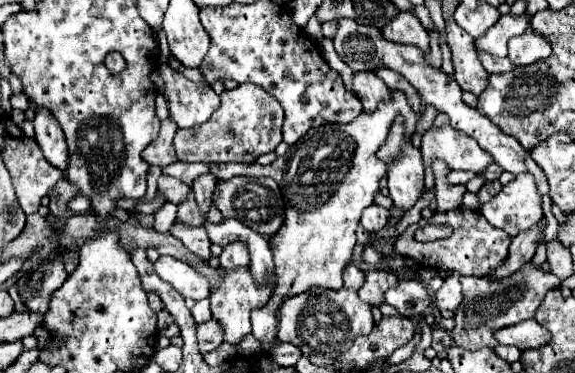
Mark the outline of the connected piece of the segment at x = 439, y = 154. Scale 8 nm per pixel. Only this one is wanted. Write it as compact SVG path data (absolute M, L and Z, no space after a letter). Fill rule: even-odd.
M445 125L441 129L429 129L423 135L421 153L425 159L425 185L433 187L431 181L431 163L435 159L443 159L451 169L457 171L473 171L483 173L491 163L491 155L483 151L475 139L469 135L463 135L461 131L455 131L451 125Z

